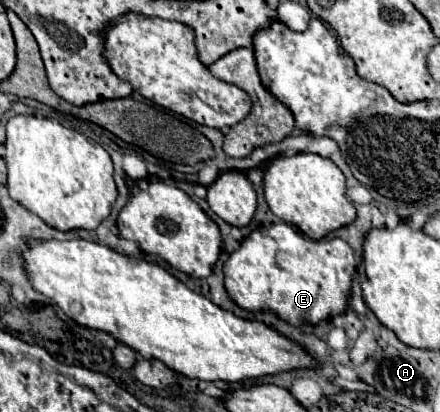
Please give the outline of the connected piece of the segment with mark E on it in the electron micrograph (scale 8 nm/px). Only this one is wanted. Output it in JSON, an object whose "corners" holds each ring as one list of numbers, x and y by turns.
{"corners":[[271,224,253,230,223,264,225,288,235,304,249,312,269,310,281,320,299,326,343,314,355,272,351,246,341,240,311,240,289,224]]}

